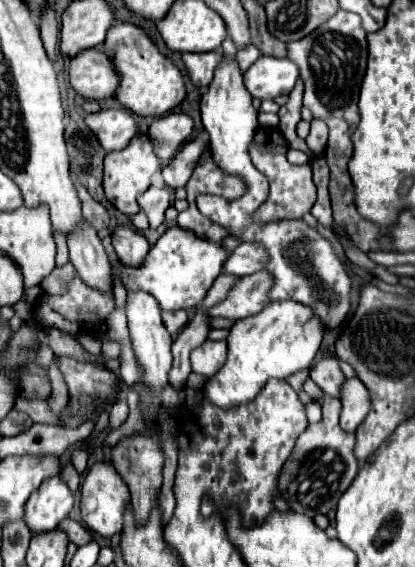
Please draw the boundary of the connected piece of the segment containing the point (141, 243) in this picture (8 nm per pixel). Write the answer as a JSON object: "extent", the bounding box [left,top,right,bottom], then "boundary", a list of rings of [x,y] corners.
{"extent":[112,226,150,266],"boundary":[[[116,226],[112,232],[112,244],[124,266],[140,266],[150,250],[144,234],[126,226]]]}

